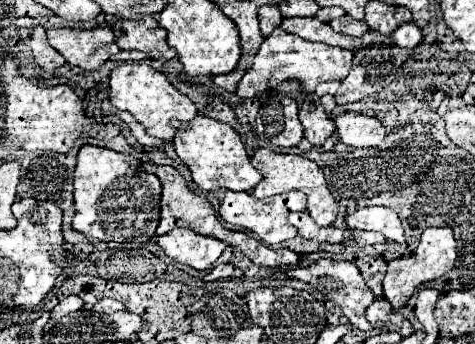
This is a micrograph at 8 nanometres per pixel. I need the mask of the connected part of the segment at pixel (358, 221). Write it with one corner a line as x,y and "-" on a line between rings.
369,206
369,208
359,208
355,214
345,218
349,228
357,228
357,230
377,230
381,232
387,240
405,242
405,232
401,226
399,216
391,210
391,208
383,208
383,206

